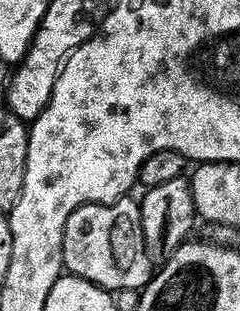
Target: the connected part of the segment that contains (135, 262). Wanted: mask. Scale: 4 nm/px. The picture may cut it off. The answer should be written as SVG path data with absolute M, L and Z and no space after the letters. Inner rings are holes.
M132 197L113 203L87 203L74 209L64 226L62 253L63 270L67 274L82 277L113 293L143 289L154 274L154 263L144 246L140 226L140 203Z

